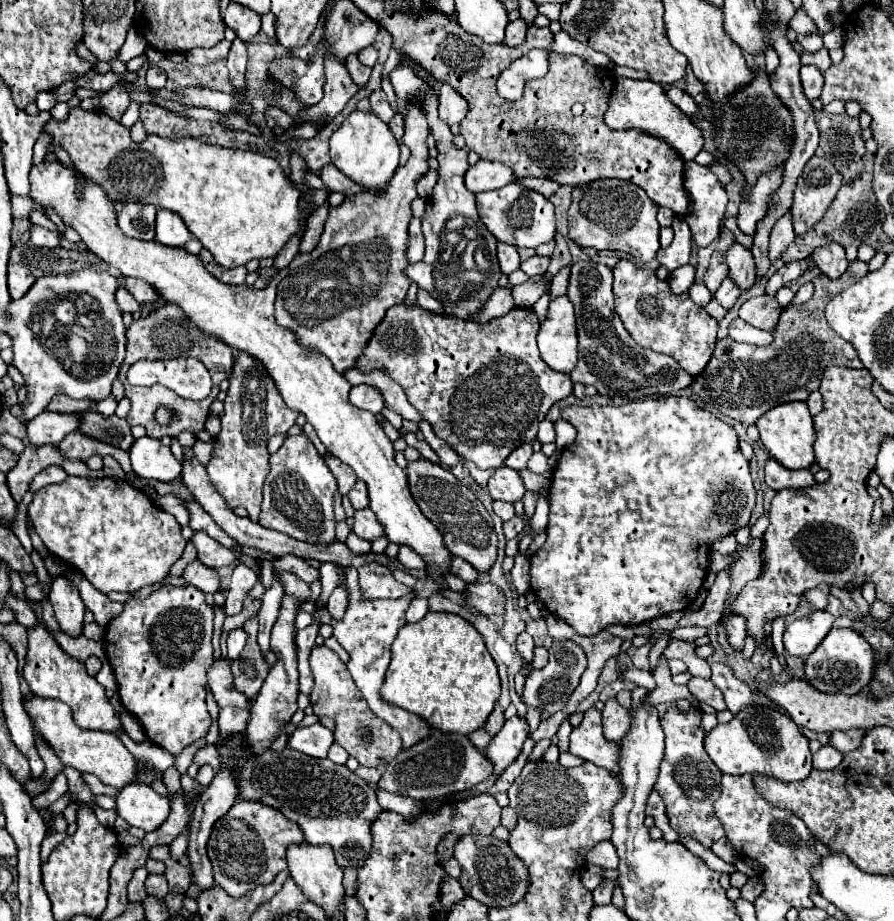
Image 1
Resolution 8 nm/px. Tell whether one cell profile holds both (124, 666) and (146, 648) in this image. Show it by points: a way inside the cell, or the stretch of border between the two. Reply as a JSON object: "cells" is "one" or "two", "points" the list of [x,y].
{"cells":"one","points":[[131,656]]}

